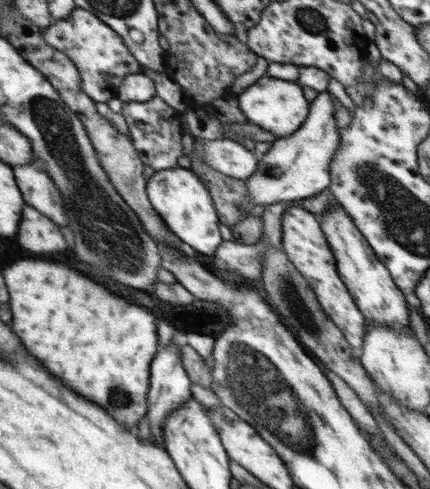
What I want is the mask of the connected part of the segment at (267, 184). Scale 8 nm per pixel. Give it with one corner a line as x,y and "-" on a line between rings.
318,93
309,104
306,120
291,135
276,139
268,152
259,156
257,169
247,178
247,200
250,204
272,205
310,199
329,188
330,163
340,142
339,127
334,117
332,96

